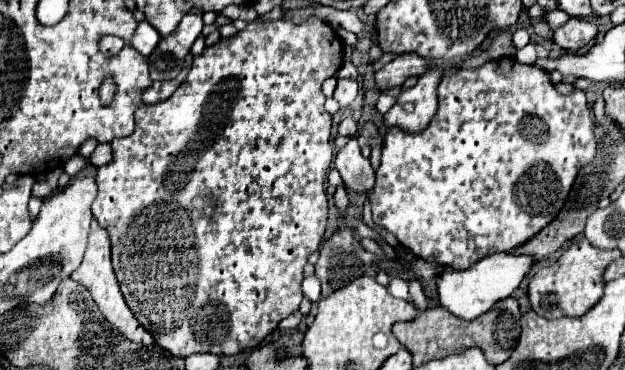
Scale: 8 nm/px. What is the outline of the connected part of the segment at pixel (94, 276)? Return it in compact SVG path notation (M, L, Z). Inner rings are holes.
M93 219L91 221L91 231L89 231L89 247L87 247L87 253L83 257L83 263L77 271L71 273L71 279L81 283L93 297L93 301L97 303L101 315L123 335L127 337L129 341L135 341L135 343L141 343L141 345L151 345L155 343L155 339L139 325L139 321L133 317L131 309L127 307L121 291L119 291L119 285L117 285L117 279L115 279L115 273L113 273L113 267L111 267L111 249L109 249L109 235L105 233L105 229L101 229L97 225L97 221Z

